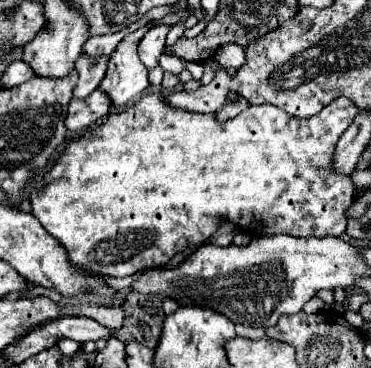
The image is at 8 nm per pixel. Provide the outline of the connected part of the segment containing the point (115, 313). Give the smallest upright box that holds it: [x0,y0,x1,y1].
[67,305,125,329]

